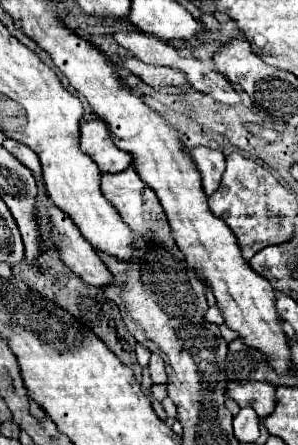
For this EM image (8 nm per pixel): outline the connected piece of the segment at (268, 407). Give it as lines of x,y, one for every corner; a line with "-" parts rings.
251,381
251,383
229,383
227,395
235,399
241,407
251,405
261,419
269,417
275,411
275,385
267,381

